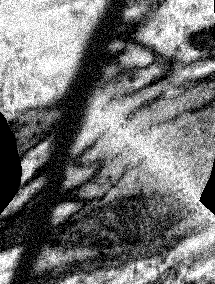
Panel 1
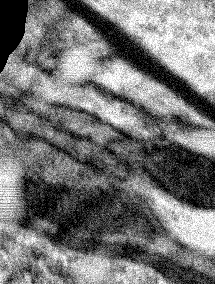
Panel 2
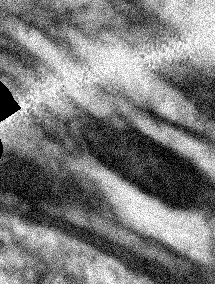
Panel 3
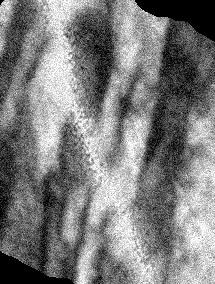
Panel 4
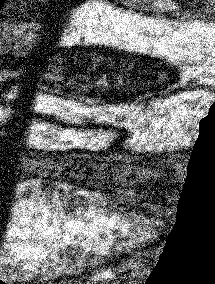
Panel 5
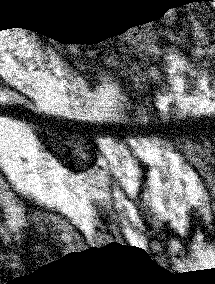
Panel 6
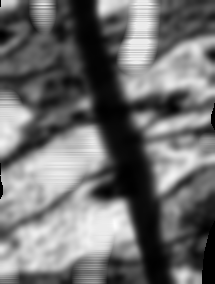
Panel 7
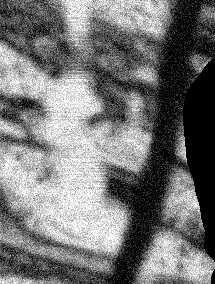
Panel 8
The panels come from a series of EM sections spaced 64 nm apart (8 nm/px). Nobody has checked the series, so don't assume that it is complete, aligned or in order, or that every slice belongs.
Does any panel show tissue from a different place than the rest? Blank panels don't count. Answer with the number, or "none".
none

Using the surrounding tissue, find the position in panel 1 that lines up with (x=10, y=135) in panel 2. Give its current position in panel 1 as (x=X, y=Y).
(x=182, y=122)

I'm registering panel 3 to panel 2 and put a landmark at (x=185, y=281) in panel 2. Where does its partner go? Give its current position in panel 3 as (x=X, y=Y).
(x=146, y=274)

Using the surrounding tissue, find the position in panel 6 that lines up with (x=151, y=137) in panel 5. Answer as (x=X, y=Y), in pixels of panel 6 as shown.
(x=71, y=86)

